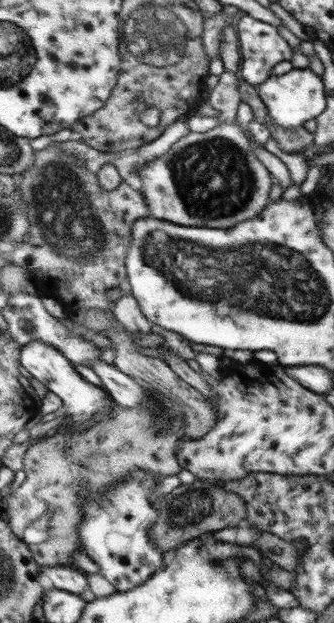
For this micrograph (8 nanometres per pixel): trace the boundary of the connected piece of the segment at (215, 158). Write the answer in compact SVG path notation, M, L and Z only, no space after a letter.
M223 123L204 133L190 132L179 139L167 153L142 166L139 169L139 175L141 175L141 181L143 182L143 187L140 187L140 190L146 196L146 199L148 199L150 209L153 211L153 217L163 220L168 219L168 221L174 221L174 223L182 223L184 227L226 227L228 229L228 227L232 227L232 225L236 225L240 221L246 221L260 214L264 210L264 207L266 207L266 203L268 203L268 191L272 187L272 181L270 181L271 173L268 173L268 169L256 157L256 153L254 153L250 146L247 134L242 126L235 123Z

